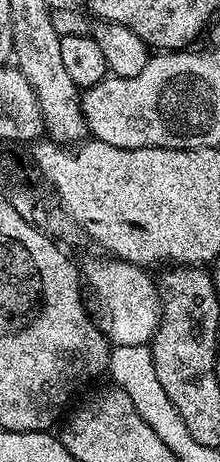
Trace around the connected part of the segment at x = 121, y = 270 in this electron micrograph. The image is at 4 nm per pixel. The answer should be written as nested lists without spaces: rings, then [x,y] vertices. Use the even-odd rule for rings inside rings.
[[[108,257],[107,262],[91,262],[85,266],[85,282],[95,293],[95,298],[99,301],[99,306],[103,309],[103,314],[107,317],[105,333],[108,343],[112,347],[116,346],[145,346],[150,343],[151,337],[157,332],[159,327],[159,317],[161,316],[161,304],[159,303],[159,291],[154,277],[150,278],[148,271],[141,266],[134,266],[131,262],[126,262],[120,258]]]

